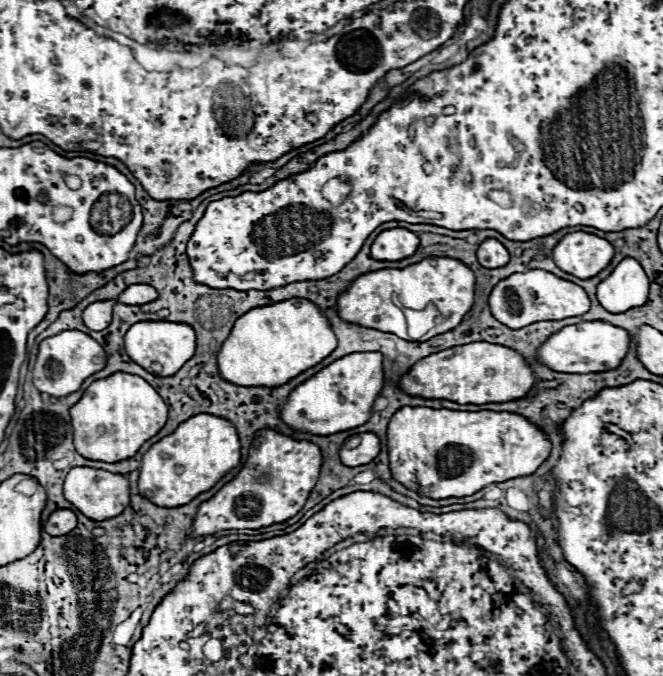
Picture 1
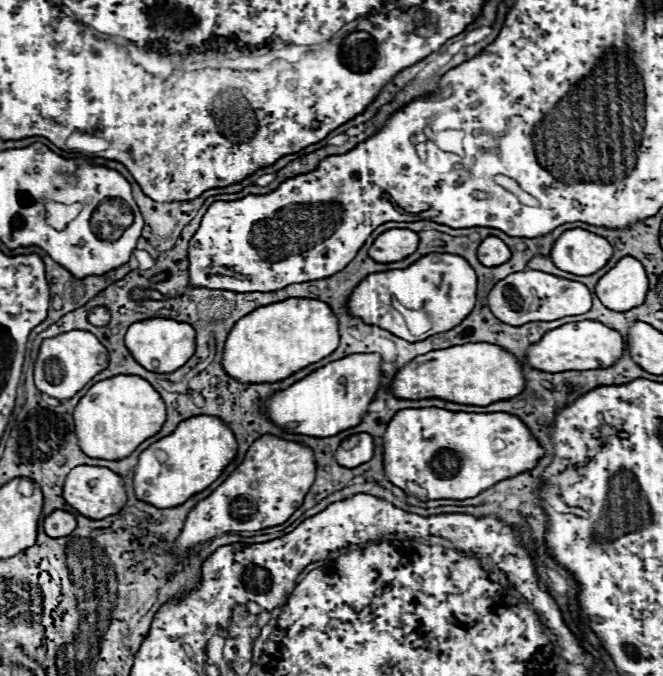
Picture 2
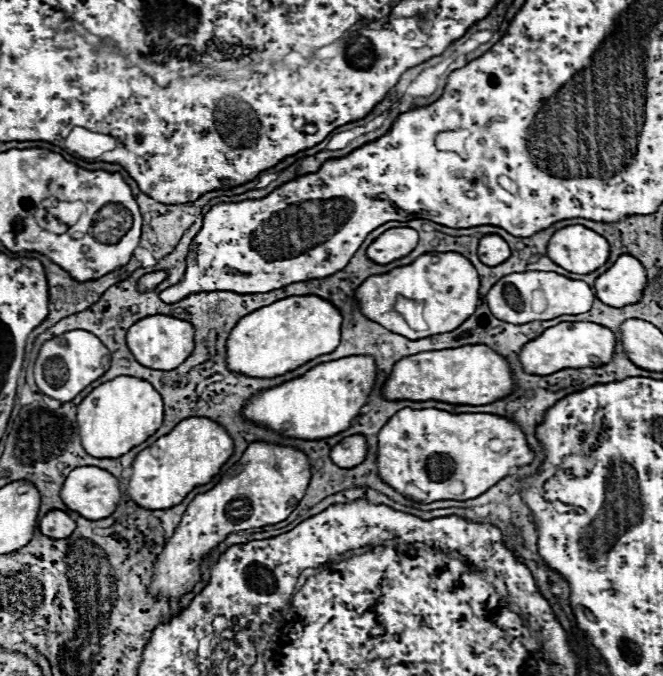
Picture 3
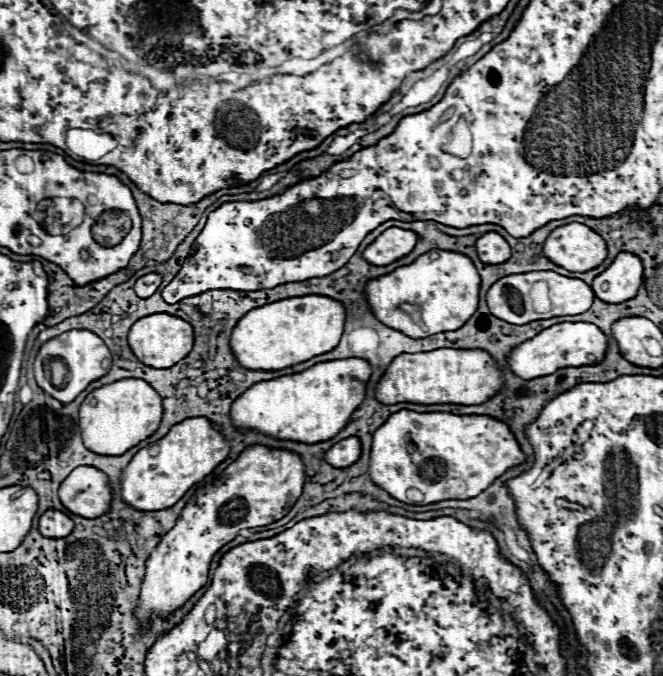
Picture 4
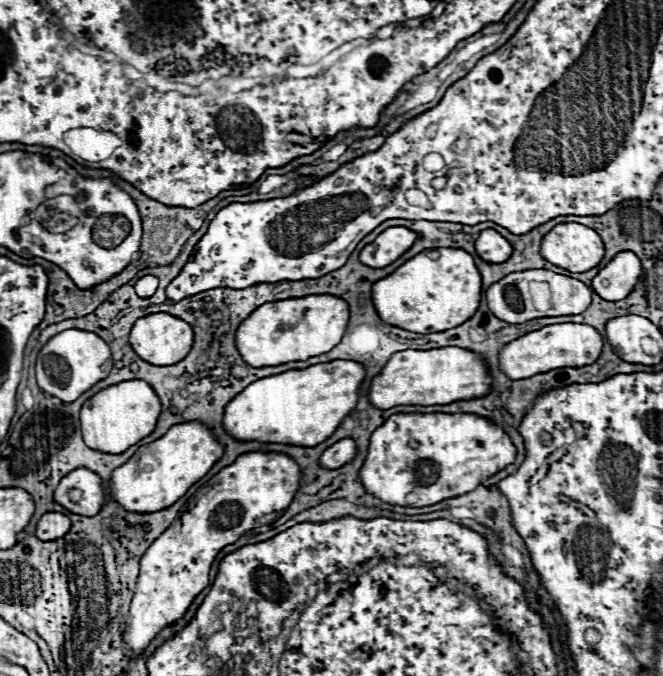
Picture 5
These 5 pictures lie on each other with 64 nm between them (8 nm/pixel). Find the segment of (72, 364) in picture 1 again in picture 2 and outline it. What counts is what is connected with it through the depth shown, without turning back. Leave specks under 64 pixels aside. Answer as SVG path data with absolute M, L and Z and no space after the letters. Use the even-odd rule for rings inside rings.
M70 330L54 338L46 338L42 342L38 360L34 364L34 384L40 392L52 398L68 400L78 390L82 390L84 384L88 384L96 374L106 370L106 366L108 366L108 352L98 342L98 338L84 330Z

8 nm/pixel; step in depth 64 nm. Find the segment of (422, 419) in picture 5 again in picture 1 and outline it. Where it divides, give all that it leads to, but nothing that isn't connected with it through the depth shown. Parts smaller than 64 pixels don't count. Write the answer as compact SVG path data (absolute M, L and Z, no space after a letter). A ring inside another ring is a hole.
M404 406L388 424L392 476L430 498L464 498L490 484L532 476L550 456L550 438L514 412L462 412L448 408Z

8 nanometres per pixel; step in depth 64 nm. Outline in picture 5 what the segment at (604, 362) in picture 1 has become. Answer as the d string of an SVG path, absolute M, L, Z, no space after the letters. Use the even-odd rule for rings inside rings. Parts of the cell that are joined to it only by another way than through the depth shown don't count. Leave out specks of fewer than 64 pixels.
M574 322L552 324L502 346L498 354L498 362L500 362L502 372L508 378L524 380L524 378L544 374L556 368L568 368L568 366L580 368L580 366L594 364L602 354L602 346L604 346L604 340L600 332L588 324L574 324Z

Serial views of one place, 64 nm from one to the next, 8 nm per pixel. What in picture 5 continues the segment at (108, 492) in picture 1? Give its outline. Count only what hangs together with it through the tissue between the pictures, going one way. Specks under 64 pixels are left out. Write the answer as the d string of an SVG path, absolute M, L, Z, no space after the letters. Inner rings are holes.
M76 468L68 476L62 478L54 492L54 500L62 504L66 510L72 514L80 516L96 516L102 510L104 504L104 488L102 488L102 478L88 470L88 468ZM70 490L80 492L80 500L72 502L70 500Z

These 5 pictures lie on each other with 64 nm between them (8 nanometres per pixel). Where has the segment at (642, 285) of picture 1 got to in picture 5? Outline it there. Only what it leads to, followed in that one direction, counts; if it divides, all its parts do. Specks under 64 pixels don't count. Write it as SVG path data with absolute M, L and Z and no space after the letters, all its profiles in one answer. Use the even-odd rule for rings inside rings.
M618 252L610 264L598 272L592 280L592 290L608 302L624 300L624 296L632 294L632 288L638 284L642 274L640 260L634 252Z

